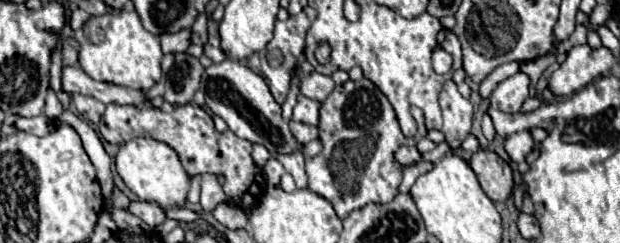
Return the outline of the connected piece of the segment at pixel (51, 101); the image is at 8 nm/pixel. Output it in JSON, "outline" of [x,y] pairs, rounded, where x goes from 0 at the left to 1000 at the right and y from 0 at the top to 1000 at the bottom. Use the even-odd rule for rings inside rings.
{"outline":[[[81,358],[76,383],[71,465],[79,486],[89,486],[94,481],[100,461],[102,461],[102,440],[95,420],[90,387]]]}

